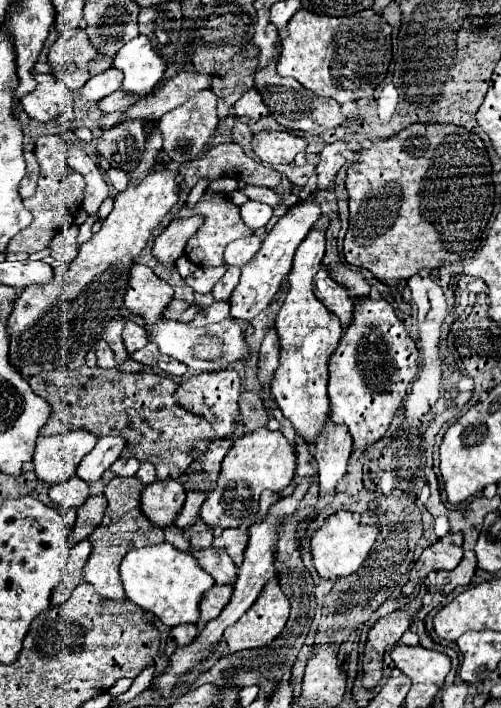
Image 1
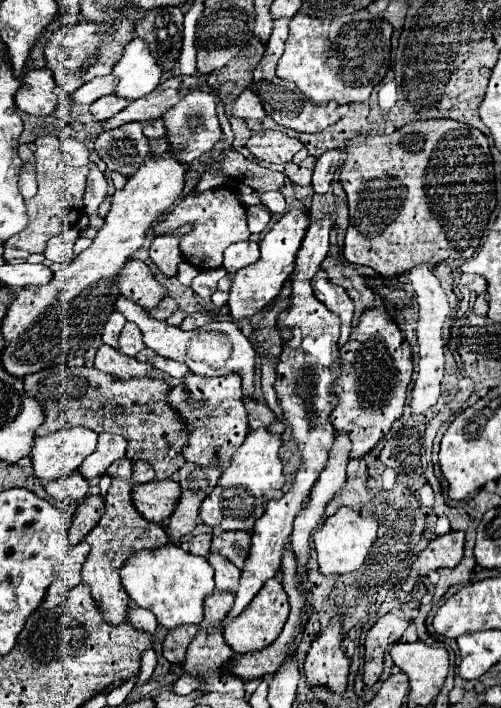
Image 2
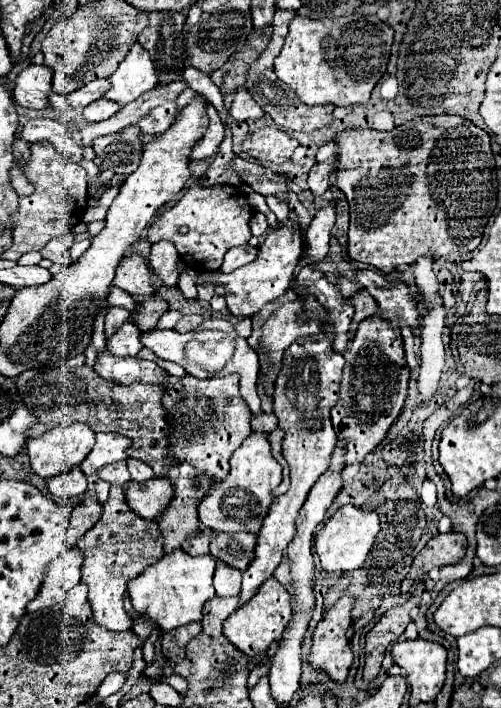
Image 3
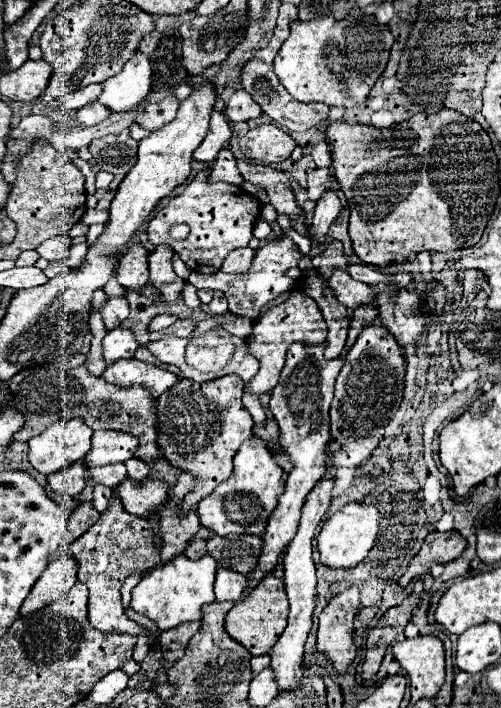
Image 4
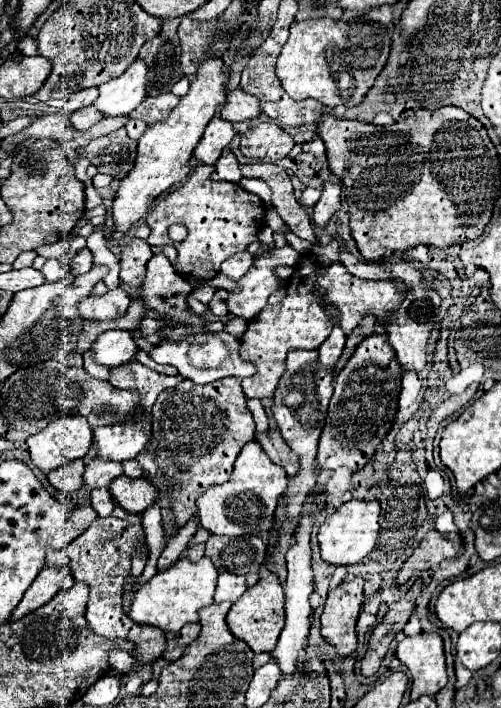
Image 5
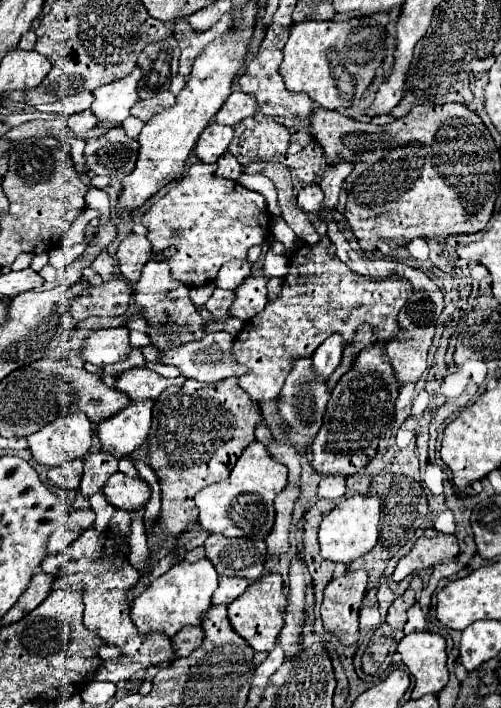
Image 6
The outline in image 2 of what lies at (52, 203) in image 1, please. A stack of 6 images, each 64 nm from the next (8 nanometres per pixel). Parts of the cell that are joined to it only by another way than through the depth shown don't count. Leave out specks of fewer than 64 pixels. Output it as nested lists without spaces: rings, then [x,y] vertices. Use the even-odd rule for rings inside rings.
[[[42,136],[34,142],[34,156],[36,156],[36,182],[38,182],[38,194],[30,200],[26,200],[26,212],[28,212],[28,226],[14,234],[6,242],[4,260],[16,260],[16,258],[28,258],[32,252],[44,252],[46,242],[58,234],[62,234],[66,228],[74,226],[78,218],[84,214],[84,190],[86,190],[86,176],[88,168],[80,166],[68,166],[62,160],[60,154],[60,142],[56,136]]]

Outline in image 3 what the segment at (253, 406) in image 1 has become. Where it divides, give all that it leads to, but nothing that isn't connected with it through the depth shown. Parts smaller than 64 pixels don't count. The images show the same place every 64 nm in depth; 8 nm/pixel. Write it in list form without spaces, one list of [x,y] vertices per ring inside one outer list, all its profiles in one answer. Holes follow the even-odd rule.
[[[262,414],[262,416],[252,418],[252,430],[254,432],[270,434],[272,430],[276,430],[276,426],[278,426],[278,420],[276,420],[274,414]]]

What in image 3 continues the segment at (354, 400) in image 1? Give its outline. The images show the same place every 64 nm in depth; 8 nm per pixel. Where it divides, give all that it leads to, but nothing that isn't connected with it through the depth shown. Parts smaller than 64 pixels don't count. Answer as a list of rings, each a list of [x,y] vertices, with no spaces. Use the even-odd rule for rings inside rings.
[[[372,316],[360,322],[344,358],[346,364],[338,388],[340,398],[330,414],[338,440],[346,440],[344,464],[356,464],[384,440],[388,428],[398,418],[408,390],[408,364],[402,340],[398,340],[396,330],[382,320],[382,316]]]

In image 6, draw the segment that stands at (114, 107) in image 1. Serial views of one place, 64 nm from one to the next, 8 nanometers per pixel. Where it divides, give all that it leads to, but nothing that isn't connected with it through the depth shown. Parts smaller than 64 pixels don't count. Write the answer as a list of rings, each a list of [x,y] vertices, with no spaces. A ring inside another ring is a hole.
[[[90,110],[78,112],[76,116],[70,116],[70,118],[68,118],[68,126],[70,126],[72,136],[82,136],[82,134],[88,132],[90,128],[94,128],[96,124],[98,124],[98,120],[92,116]]]

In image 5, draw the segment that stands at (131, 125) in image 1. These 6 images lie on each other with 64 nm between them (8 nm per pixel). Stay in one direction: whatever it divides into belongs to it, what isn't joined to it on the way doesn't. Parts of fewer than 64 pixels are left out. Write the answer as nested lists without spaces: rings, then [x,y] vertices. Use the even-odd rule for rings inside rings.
[[[120,128],[116,132],[90,140],[86,146],[86,158],[102,174],[110,174],[114,178],[126,176],[136,162],[136,144],[138,142],[128,138],[126,130]]]

